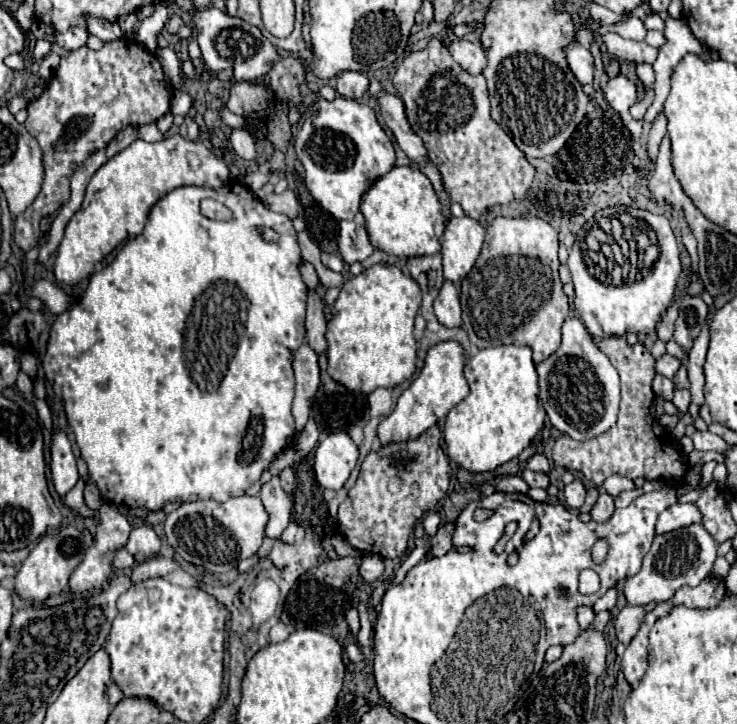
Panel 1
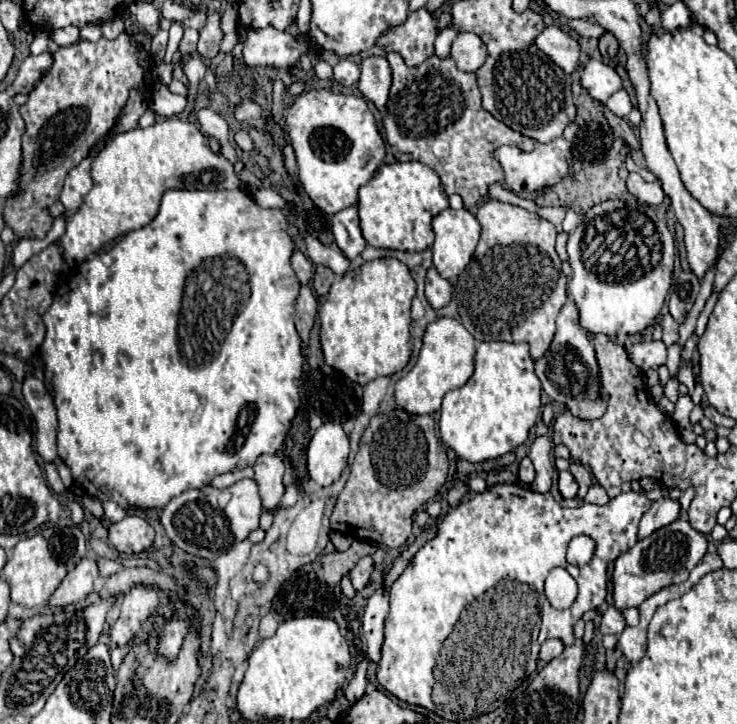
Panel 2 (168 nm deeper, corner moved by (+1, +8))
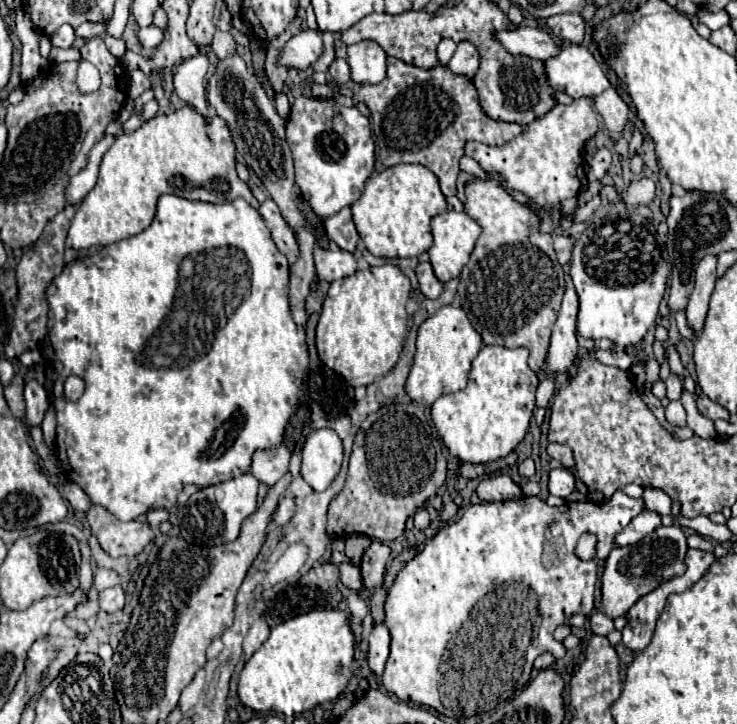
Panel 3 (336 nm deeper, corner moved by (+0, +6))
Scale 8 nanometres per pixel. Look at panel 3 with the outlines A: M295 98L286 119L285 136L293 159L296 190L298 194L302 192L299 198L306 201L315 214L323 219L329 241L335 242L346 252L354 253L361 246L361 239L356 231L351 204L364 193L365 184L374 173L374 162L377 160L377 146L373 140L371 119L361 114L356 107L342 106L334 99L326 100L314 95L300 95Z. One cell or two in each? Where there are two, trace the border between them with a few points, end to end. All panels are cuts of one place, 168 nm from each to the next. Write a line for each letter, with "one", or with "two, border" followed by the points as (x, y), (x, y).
A: two, border (350, 207), (346, 205), (330, 217), (323, 219)

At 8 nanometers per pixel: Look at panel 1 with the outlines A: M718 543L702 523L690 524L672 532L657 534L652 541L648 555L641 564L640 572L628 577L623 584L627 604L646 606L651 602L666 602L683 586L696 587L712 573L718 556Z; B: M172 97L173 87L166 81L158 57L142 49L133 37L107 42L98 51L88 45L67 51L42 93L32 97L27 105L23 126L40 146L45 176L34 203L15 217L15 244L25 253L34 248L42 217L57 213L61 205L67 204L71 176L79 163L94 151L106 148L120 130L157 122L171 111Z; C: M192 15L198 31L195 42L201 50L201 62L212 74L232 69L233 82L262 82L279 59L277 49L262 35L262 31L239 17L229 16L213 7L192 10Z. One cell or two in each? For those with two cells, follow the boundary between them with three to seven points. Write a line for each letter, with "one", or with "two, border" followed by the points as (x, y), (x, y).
A: one
B: one
C: one

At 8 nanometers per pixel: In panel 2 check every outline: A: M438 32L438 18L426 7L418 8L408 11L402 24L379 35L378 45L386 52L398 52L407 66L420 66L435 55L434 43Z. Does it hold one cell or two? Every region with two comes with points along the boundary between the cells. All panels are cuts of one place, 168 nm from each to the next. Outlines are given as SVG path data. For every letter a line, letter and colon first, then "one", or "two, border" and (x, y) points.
A: one

